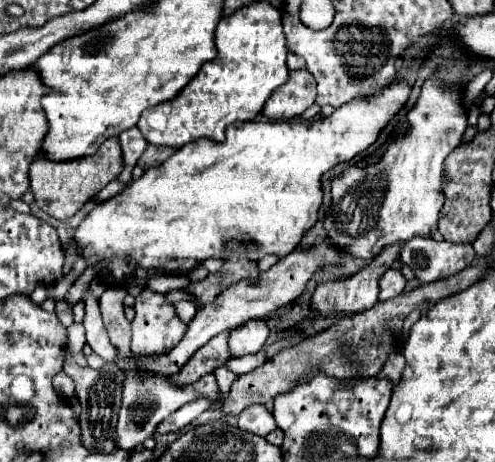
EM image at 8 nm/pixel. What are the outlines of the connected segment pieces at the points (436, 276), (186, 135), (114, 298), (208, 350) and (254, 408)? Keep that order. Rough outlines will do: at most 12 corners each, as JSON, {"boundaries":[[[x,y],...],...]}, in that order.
{"boundaries":[[[411,239],[401,257],[421,285],[457,275],[473,245]],[[281,11],[223,17],[175,99],[141,113],[147,143],[223,143],[289,79]],[[105,289],[103,323],[119,359],[131,359],[125,289]],[[229,331],[213,337],[173,377],[193,383],[231,359]],[[249,405],[239,427],[265,437],[277,425],[263,405]]]}

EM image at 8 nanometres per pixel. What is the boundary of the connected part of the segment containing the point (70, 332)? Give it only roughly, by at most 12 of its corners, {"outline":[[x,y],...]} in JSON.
{"outline":[[81,323],[67,327],[65,349],[79,353],[85,345],[85,329]]}

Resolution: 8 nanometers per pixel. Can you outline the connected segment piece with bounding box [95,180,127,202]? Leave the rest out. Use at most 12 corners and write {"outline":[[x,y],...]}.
{"outline":[[114,180],[99,191],[95,199],[109,200],[127,184]]}

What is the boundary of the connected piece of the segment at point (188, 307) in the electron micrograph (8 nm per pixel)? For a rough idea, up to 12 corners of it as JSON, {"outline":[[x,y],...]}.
{"outline":[[179,301],[177,315],[185,323],[197,313],[197,305],[189,301]]}

